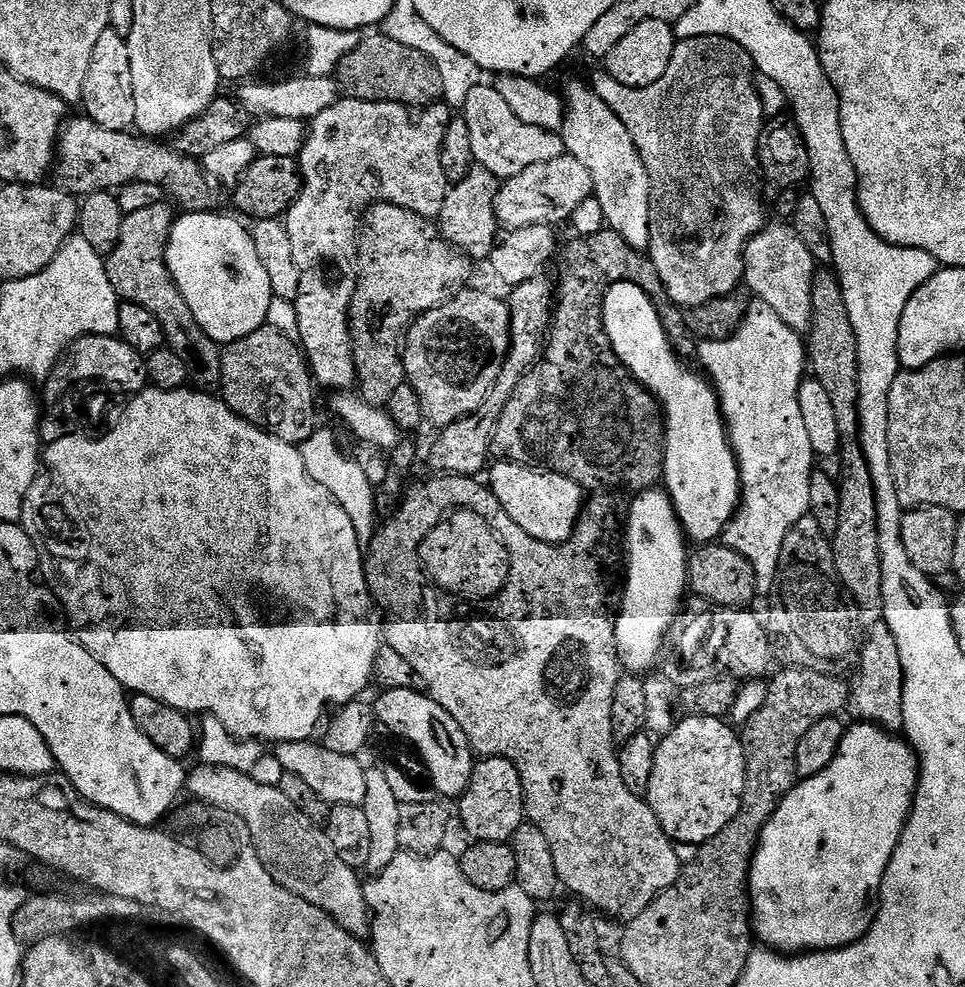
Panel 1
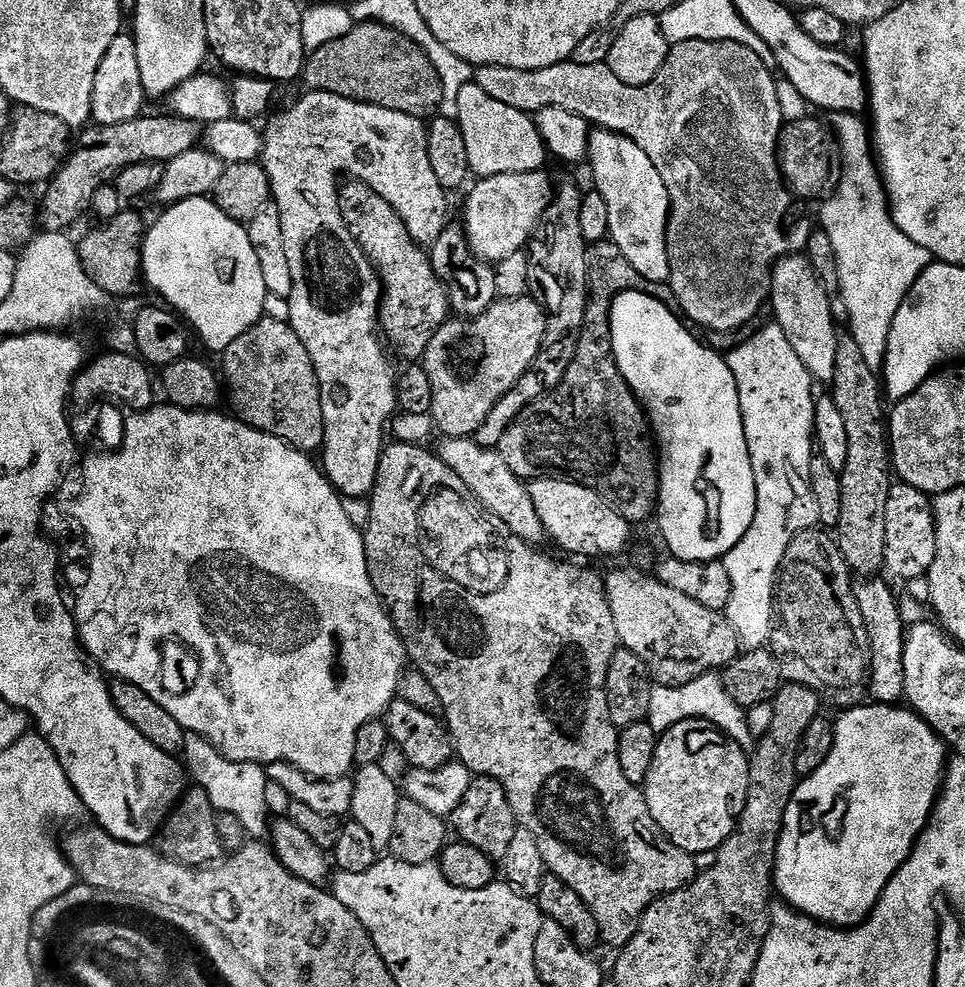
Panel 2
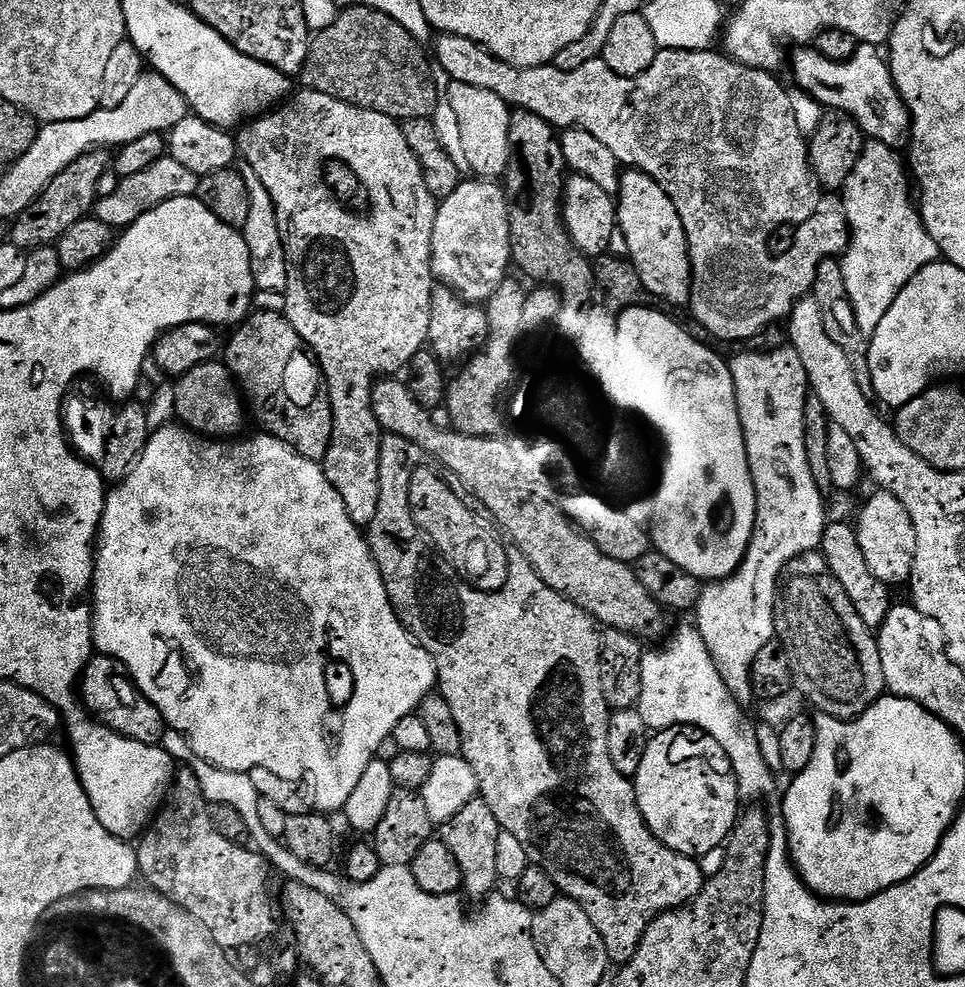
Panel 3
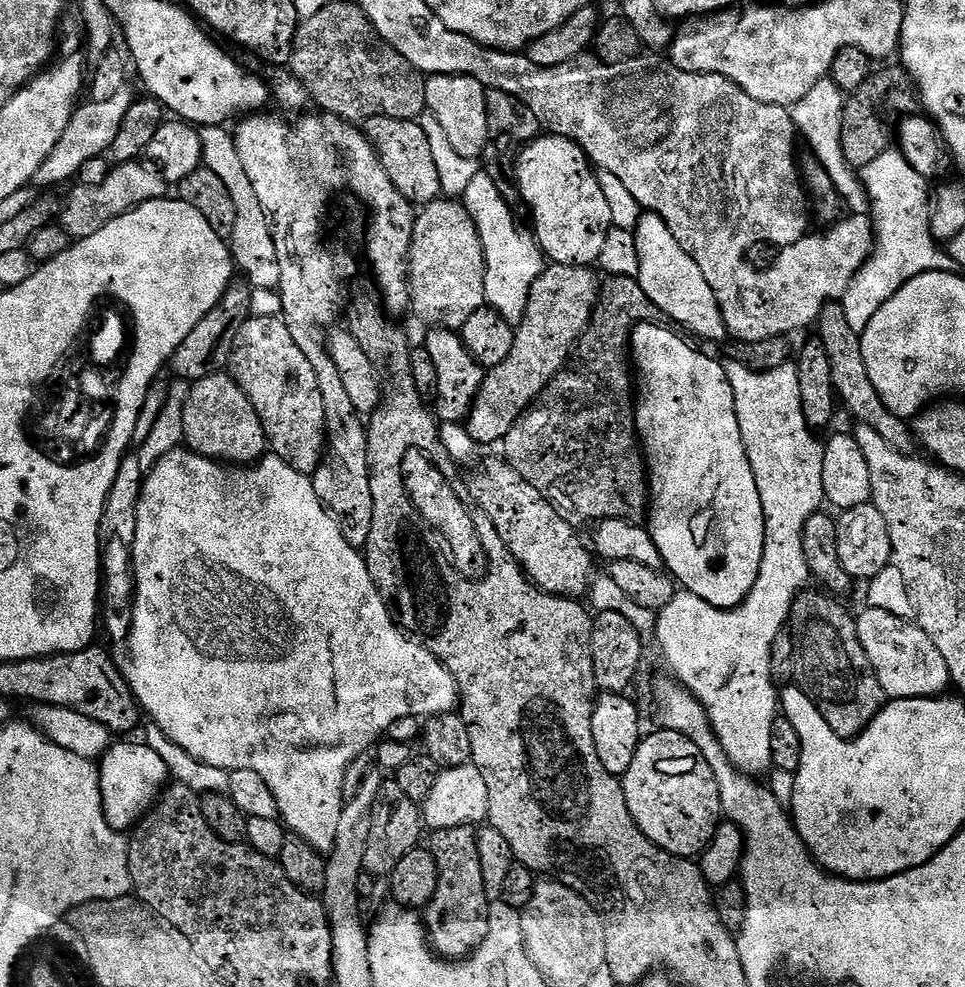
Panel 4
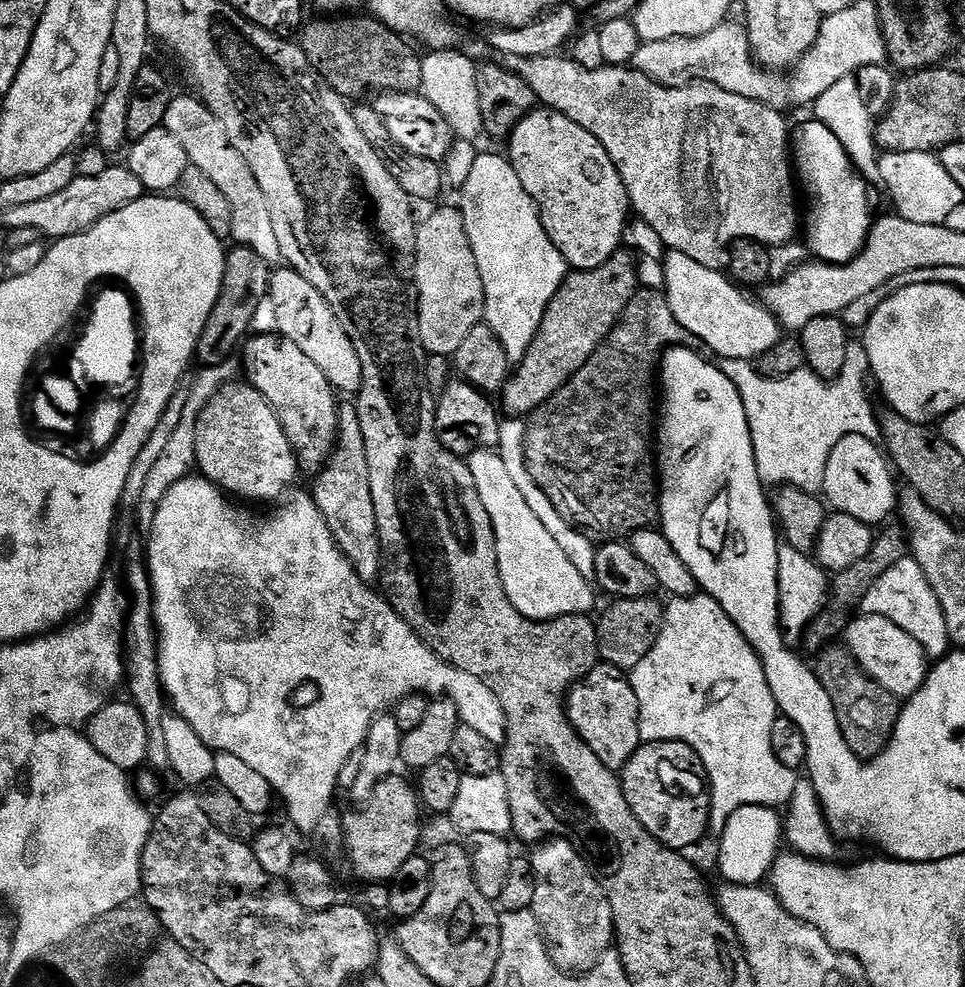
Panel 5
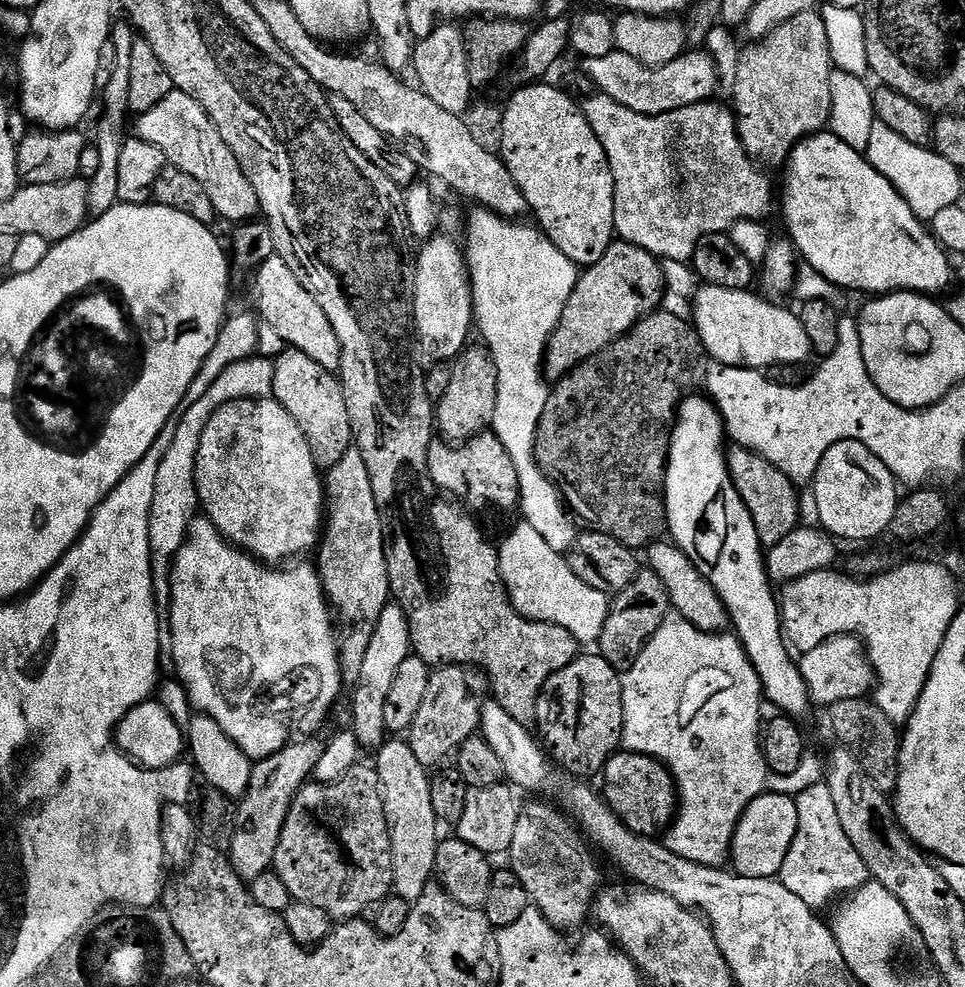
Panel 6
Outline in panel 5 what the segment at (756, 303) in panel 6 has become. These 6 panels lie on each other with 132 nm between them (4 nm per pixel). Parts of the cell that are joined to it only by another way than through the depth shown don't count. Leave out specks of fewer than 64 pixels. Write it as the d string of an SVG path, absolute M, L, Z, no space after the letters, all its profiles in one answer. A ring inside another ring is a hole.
M669 251L662 261L664 267L664 288L668 309L680 324L685 333L697 336L712 352L717 352L717 357L726 360L755 361L757 357L770 350L782 339L782 329L779 320L772 315L767 307L755 304L749 293L743 287L737 286L723 271L707 268L694 258L686 258L686 254Z

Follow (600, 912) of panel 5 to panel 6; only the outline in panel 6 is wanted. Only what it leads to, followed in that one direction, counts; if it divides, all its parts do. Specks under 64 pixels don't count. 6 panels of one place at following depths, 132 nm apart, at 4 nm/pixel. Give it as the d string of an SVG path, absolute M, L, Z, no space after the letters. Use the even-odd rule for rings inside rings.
M528 803L521 807L510 849L510 868L522 886L526 886L529 901L557 930L580 928L590 920L596 893L602 884L600 868L588 849L585 833L559 807L556 808Z

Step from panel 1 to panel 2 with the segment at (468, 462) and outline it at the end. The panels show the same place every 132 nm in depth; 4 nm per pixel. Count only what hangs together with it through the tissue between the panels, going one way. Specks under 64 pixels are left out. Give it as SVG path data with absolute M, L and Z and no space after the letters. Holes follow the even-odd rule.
M564 184L555 189L551 202L540 220L540 227L526 245L528 254L528 290L544 306L548 313L548 329L544 346L532 364L531 372L516 383L516 391L506 394L486 414L486 422L477 430L475 439L483 448L499 449L502 434L526 410L529 404L539 400L549 390L555 390L566 378L566 370L576 357L578 333L583 329L588 315L590 289L588 286L589 244L582 238L580 211L584 196L576 184Z

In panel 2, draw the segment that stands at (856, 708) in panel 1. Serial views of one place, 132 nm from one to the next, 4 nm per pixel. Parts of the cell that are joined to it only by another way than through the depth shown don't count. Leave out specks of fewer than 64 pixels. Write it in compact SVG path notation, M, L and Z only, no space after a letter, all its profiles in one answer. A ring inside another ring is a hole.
M872 578L855 589L856 601L868 631L870 649L870 696L877 704L899 705L904 700L904 637L906 621L900 612L901 603L880 581Z

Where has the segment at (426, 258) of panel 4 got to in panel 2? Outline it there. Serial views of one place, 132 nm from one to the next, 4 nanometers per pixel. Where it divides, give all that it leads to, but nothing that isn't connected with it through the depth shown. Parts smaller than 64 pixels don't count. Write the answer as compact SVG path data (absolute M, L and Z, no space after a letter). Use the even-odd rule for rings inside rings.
M547 171L526 174L498 174L477 179L464 204L462 227L473 252L482 260L499 262L521 251L540 227L540 220L554 195L554 183Z

